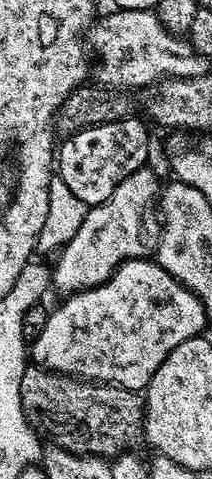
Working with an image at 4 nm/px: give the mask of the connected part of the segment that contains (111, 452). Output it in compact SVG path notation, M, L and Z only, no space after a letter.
M34 364L28 365L26 372L21 376L21 413L25 419L26 425L30 426L36 434L42 436L50 445L60 446L74 454L96 454L98 458L114 459L116 456L126 454L132 449L134 442L143 434L143 397L142 393L134 390L126 390L123 386L114 384L100 384L97 382L88 382L80 380L69 374L58 374L55 370L45 370L41 366Z

